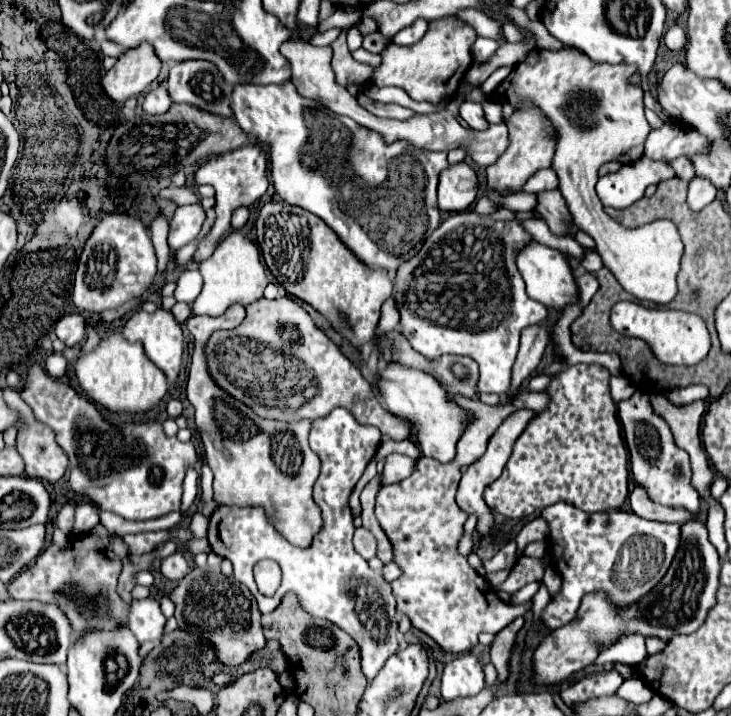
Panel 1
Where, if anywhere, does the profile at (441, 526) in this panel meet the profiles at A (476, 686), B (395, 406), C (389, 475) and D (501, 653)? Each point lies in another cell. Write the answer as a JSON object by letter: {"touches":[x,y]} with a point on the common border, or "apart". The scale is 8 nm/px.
{"A":{"touches":[462,652]},"B":{"touches":[436,459]},"C":{"touches":[405,478]},"D":{"touches":[508,624]}}

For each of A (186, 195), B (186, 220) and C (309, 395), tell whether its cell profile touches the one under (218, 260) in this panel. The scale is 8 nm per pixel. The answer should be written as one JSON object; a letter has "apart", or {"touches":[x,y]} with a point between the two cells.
{"A":"apart","B":"apart","C":{"touches":[254,301]}}

